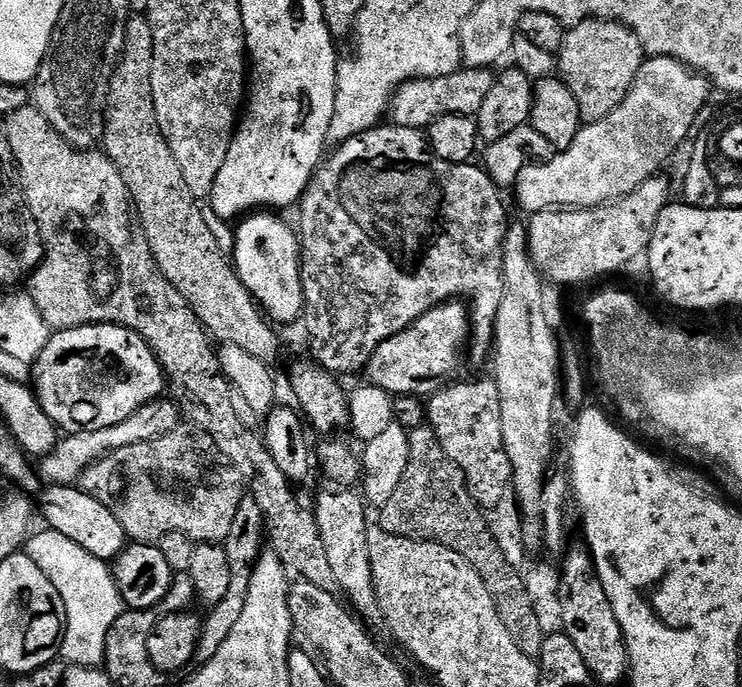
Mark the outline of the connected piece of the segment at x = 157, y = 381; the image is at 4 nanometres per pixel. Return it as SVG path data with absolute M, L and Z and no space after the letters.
M87 324L81 328L66 328L57 331L51 337L51 341L46 351L40 355L38 359L38 375L43 379L43 396L49 400L56 410L65 408L68 411L68 416L80 428L89 428L92 434L101 432L103 428L113 428L122 422L131 419L132 415L140 411L140 409L147 407L153 401L161 399L164 388L164 380L166 381L166 373L161 365L160 357L153 352L151 344L148 343L144 337L140 336L131 328L124 328L121 324Z

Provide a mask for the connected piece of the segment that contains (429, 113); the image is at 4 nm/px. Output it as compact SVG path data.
M464 66L452 72L449 76L429 76L414 78L399 89L392 108L392 120L400 124L401 129L415 128L428 130L447 116L475 117L486 96L498 83L497 77L486 68Z

